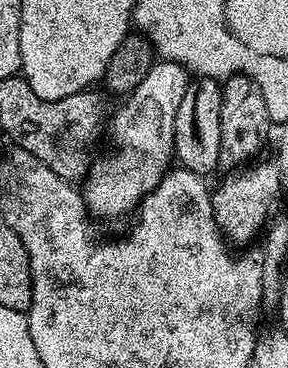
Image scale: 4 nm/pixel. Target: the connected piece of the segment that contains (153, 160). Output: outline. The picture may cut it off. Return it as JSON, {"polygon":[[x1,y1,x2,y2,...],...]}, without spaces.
{"polygon":[[163,59,157,60,151,67,150,71,146,71,146,75,142,79,142,83,138,83,136,87,134,87,131,93,127,94,123,98,124,101,120,106,116,109,116,114,111,114,110,117,110,125,112,121,112,137,116,140,116,145,120,150,117,151,113,157,104,157,101,161,93,160,90,165,90,170,88,172,88,176,83,178,82,181,82,192,84,194,84,204,87,205,89,214,93,218,96,217,124,217,133,212,139,206,140,202,143,201,144,196,148,193,152,193,154,191,154,187,158,187,158,183,163,179,164,174,168,172,170,168,170,162,173,160,174,154,172,152,172,128,174,127,174,115,178,111,178,103,182,103,182,99,186,95,186,91,188,90,190,84,190,74,188,70,183,69,181,65,178,63,174,63,173,61,165,61]]}

